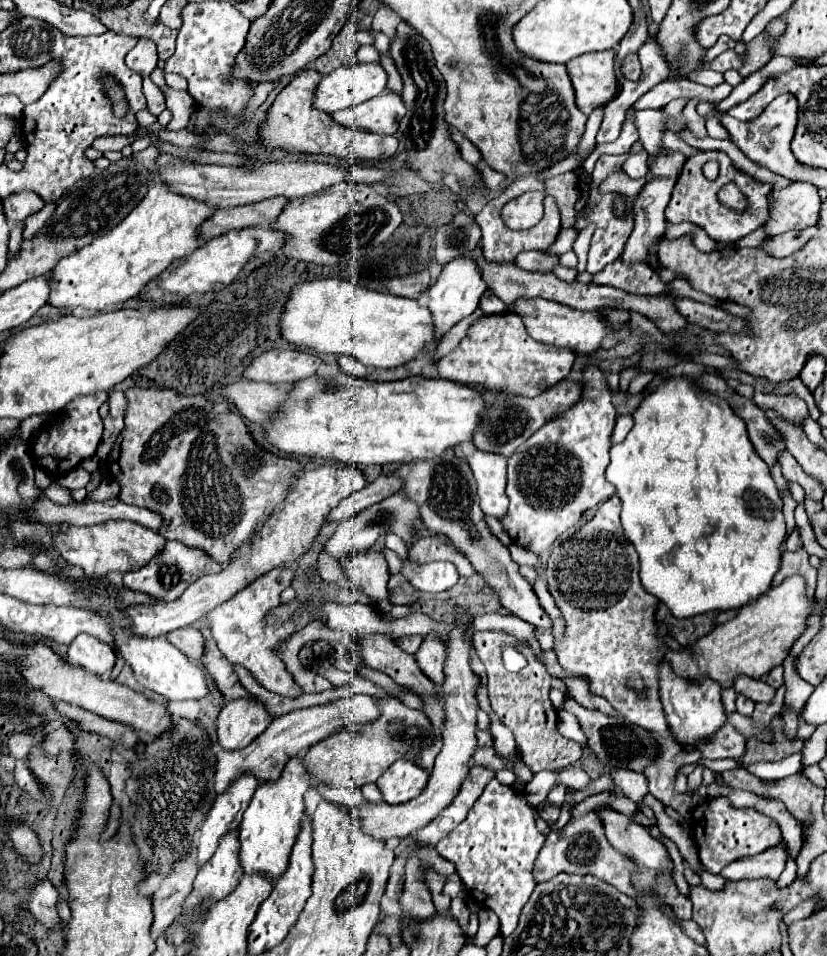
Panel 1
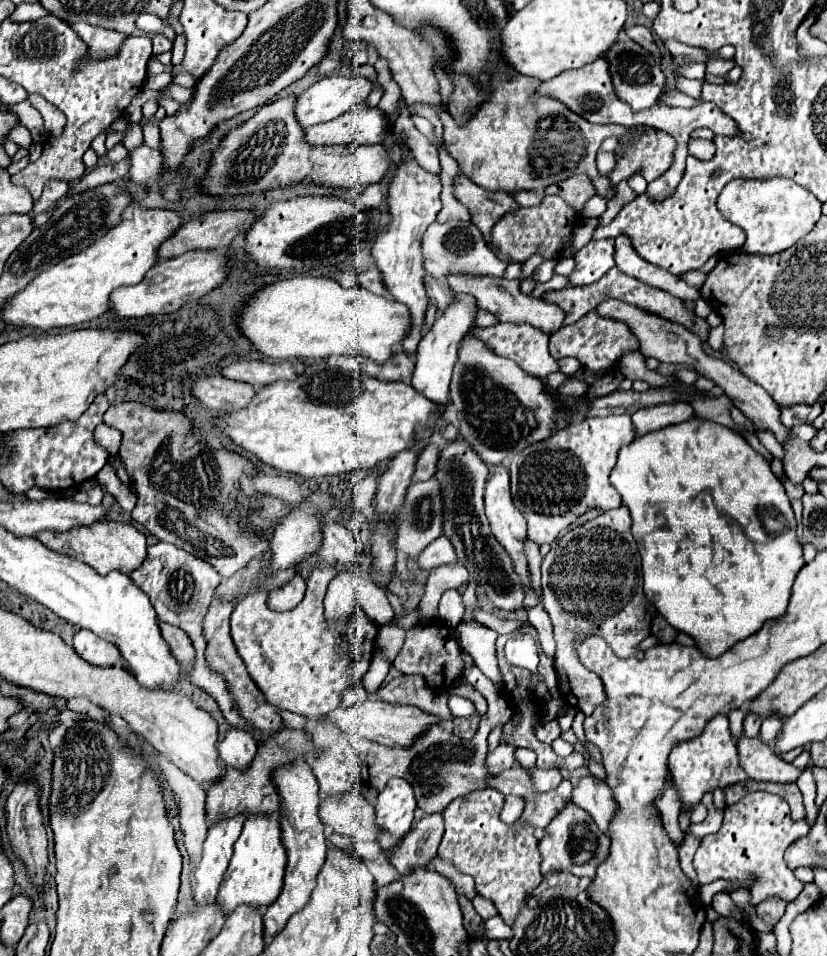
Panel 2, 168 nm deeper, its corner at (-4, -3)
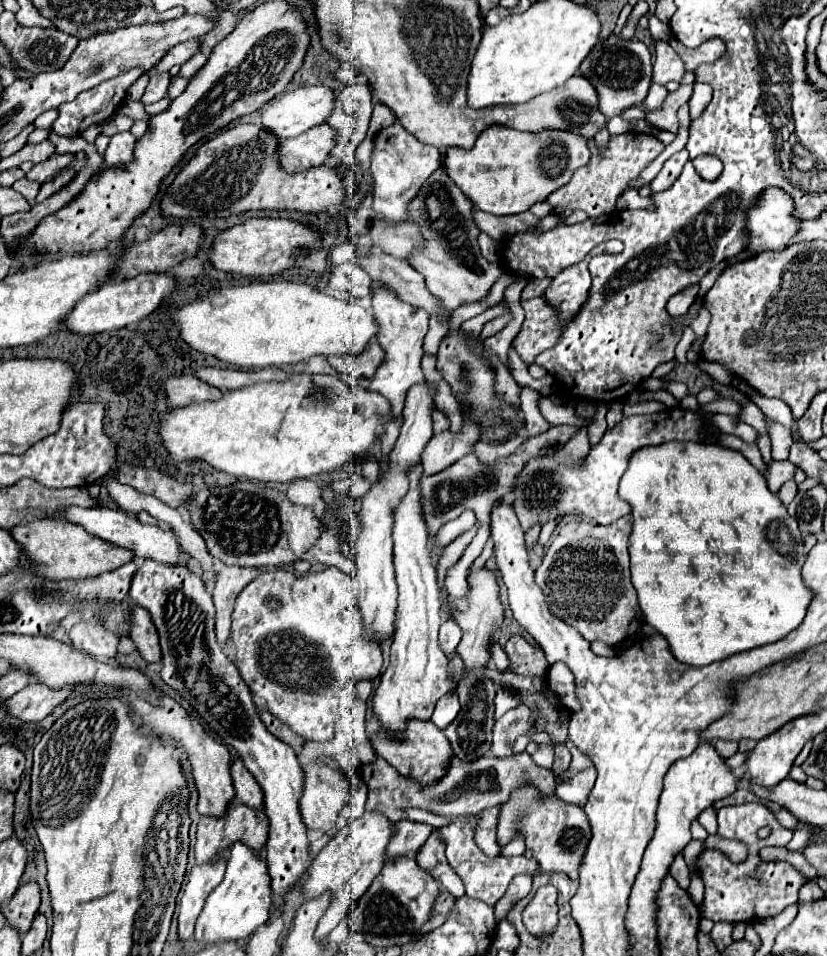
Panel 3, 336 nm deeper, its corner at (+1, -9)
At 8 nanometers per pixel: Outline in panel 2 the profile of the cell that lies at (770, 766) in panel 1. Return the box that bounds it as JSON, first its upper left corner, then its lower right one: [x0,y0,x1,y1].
[669,715,747,813]

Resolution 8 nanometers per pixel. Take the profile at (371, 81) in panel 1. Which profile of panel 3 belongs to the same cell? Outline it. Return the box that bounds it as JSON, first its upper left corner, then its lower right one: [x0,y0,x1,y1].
[260,87,336,141]

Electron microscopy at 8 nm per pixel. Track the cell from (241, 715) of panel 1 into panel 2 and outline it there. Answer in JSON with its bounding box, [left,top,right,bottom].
[219,729,257,771]

